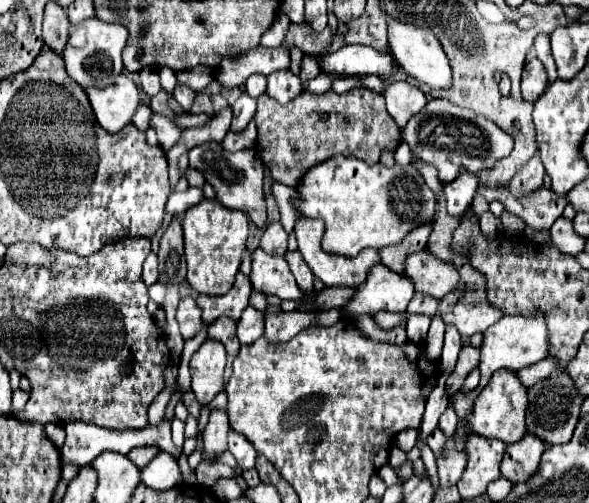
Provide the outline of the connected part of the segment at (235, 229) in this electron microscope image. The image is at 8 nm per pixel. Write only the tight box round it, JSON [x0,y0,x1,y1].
[184,199,248,295]

